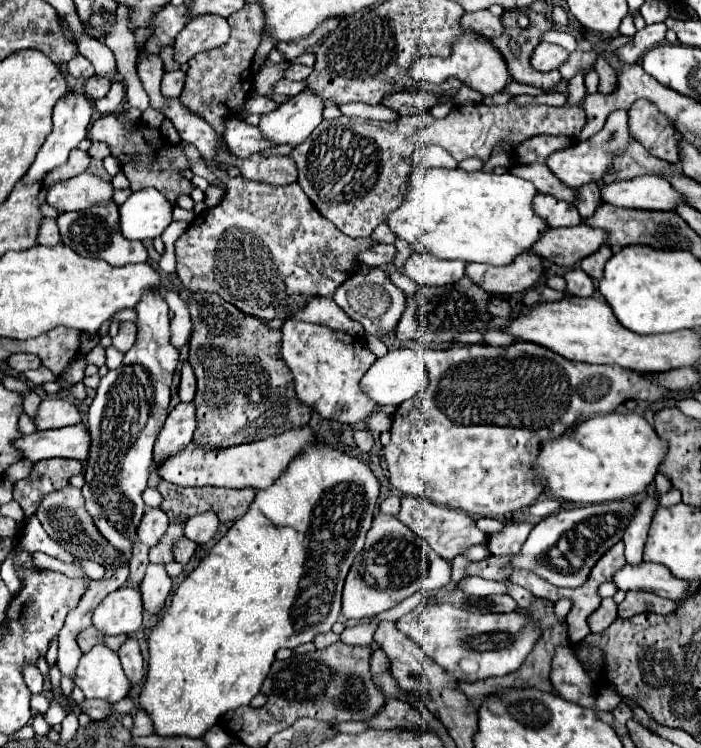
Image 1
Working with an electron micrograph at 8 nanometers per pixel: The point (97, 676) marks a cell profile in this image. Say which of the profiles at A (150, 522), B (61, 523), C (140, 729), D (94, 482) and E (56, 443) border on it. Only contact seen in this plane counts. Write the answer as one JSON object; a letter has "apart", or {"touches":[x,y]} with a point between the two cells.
{"A":"apart","B":"apart","C":"apart","D":{"touches":[76,666]},"E":"apart"}

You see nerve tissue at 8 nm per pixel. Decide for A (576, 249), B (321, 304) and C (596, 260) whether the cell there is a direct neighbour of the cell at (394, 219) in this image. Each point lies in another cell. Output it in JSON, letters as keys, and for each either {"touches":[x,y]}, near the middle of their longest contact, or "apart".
{"A":{"touches":[539,237]},"B":"apart","C":"apart"}

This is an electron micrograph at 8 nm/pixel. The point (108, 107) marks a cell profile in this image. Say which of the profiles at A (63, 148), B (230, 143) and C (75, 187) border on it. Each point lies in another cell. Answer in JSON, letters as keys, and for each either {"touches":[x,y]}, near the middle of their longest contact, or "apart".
{"A":{"touches":[93,108]},"B":"apart","C":"apart"}

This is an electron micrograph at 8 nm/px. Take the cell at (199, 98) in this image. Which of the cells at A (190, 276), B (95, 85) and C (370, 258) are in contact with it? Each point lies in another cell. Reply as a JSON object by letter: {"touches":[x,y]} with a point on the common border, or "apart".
{"A":{"touches":[199,116]},"B":"apart","C":"apart"}

